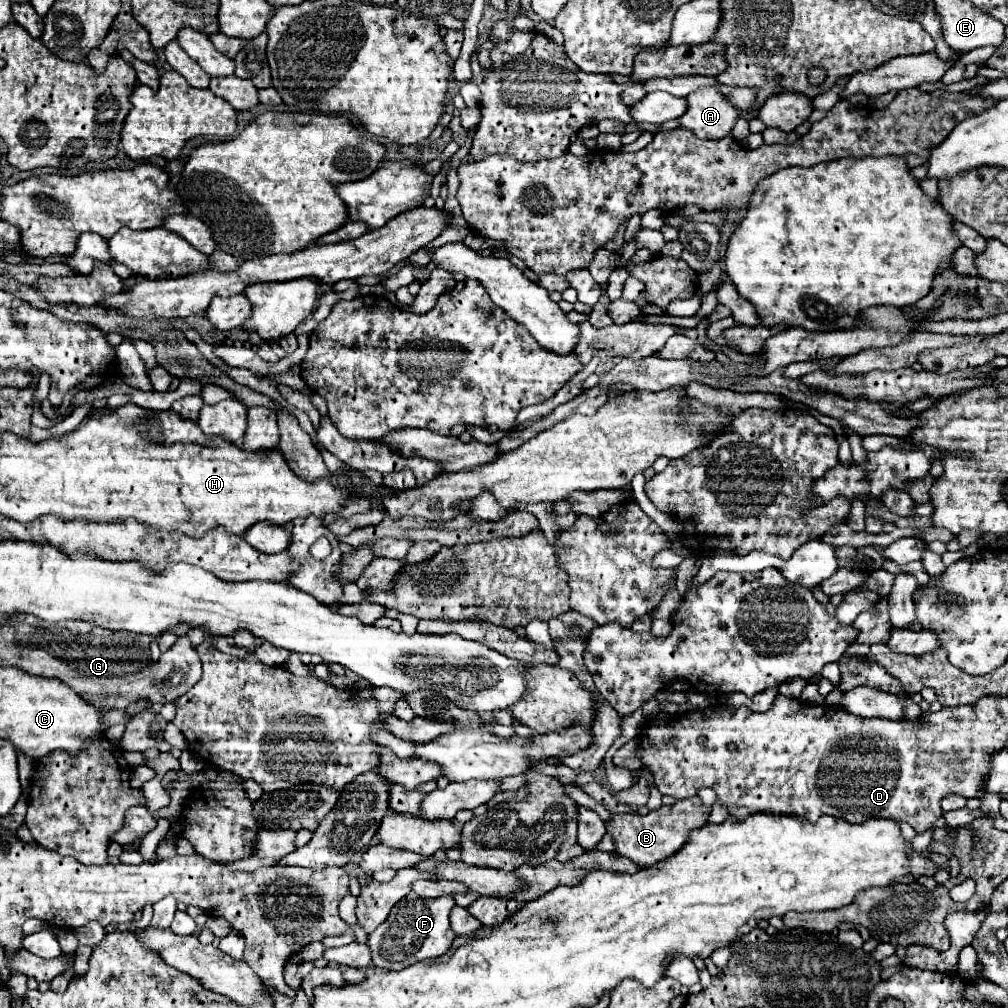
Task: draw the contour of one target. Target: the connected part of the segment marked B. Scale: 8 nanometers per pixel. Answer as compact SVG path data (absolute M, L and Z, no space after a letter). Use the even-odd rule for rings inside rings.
M693 796L689 800L679 800L675 806L661 806L659 810L649 812L647 816L613 814L613 820L607 822L607 834L615 838L617 854L627 856L643 866L653 866L663 858L669 858L675 852L679 852L687 844L691 830L703 828L707 824L709 814L711 806L705 806L699 796Z

